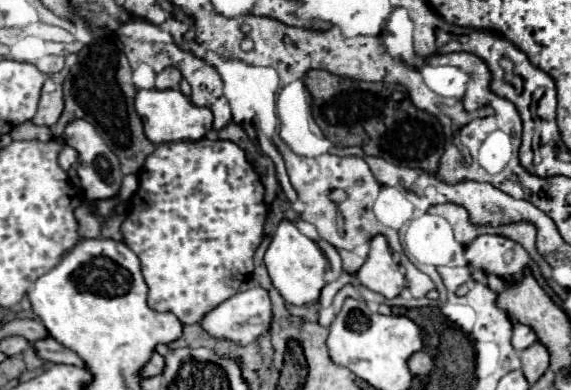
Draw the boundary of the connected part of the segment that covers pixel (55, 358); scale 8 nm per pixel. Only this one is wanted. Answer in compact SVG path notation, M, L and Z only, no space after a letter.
M53 338L37 340L37 342L33 342L33 346L35 346L37 354L39 354L43 360L47 360L47 362L53 362L53 364L63 362L63 364L73 364L73 366L85 366L85 362L83 362L73 350L61 346L61 344L59 344L57 340L53 340Z

